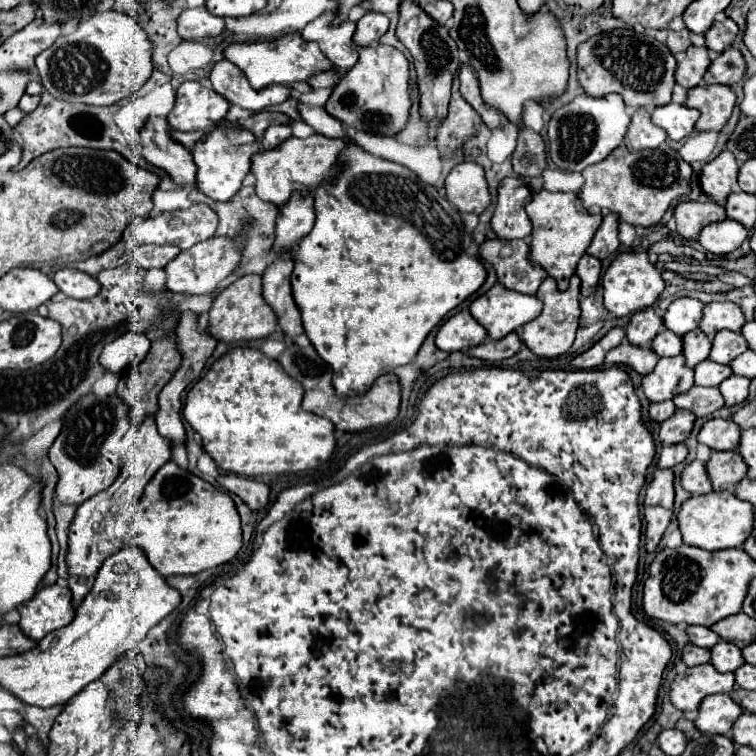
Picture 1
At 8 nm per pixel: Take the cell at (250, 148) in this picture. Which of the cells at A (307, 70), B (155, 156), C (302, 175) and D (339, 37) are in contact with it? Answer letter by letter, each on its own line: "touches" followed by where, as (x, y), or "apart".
A: apart
B: touches (196, 168)
C: touches (250, 159)
D: apart

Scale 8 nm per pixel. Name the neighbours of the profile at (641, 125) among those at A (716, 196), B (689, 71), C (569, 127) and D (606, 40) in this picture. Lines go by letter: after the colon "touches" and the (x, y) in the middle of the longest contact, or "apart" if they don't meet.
A: apart
B: apart
C: touches (628, 128)
D: touches (642, 106)

